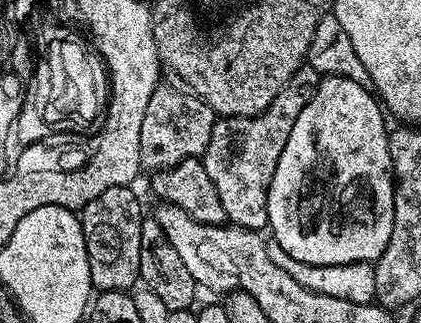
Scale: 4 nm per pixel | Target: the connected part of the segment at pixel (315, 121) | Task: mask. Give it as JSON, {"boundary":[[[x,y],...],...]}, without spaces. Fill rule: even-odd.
{"boundary":[[[340,76],[322,77],[305,110],[293,126],[289,134],[289,142],[285,142],[285,150],[281,150],[281,158],[277,162],[277,170],[273,174],[273,182],[269,186],[267,197],[267,223],[272,232],[274,243],[285,250],[285,254],[297,262],[305,262],[309,266],[337,266],[338,264],[367,263],[379,259],[379,255],[389,246],[389,234],[393,234],[393,218],[395,217],[395,174],[391,167],[391,151],[389,150],[389,127],[383,121],[384,109],[377,99],[376,93],[368,85],[353,82],[353,78]]]}

